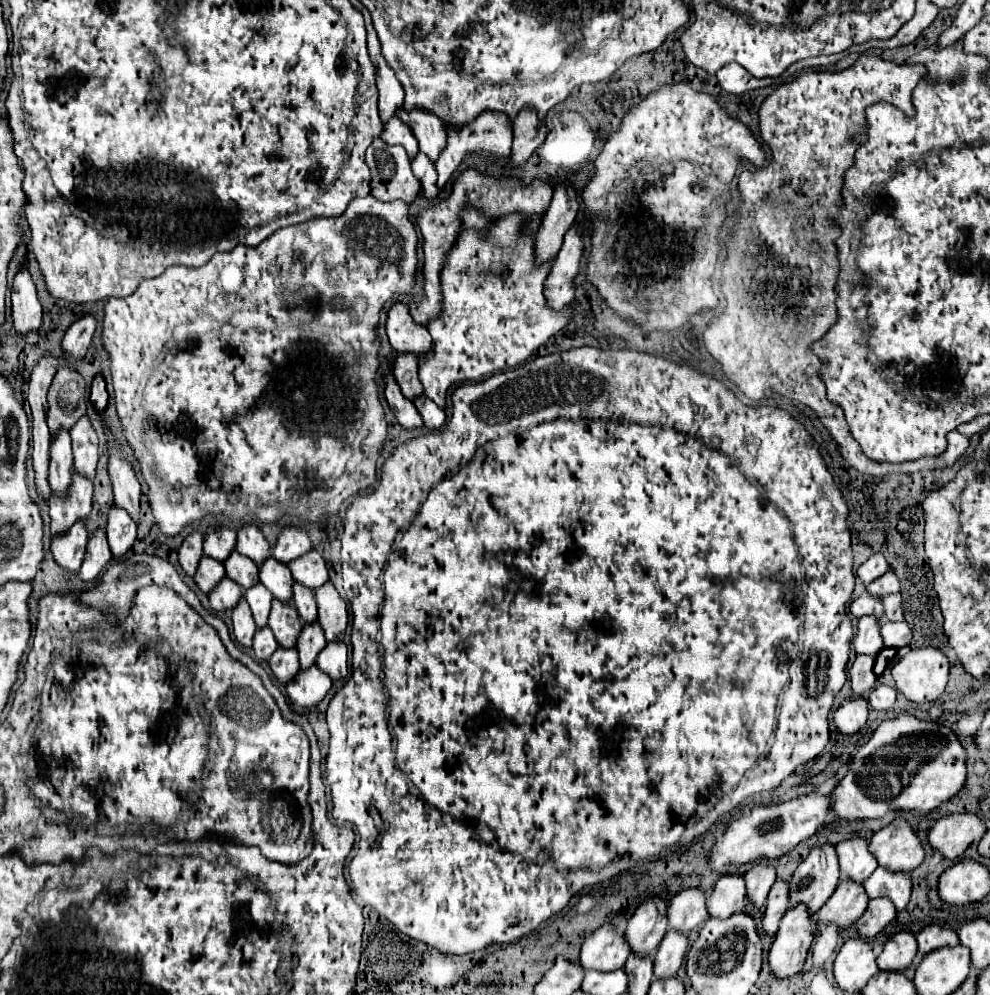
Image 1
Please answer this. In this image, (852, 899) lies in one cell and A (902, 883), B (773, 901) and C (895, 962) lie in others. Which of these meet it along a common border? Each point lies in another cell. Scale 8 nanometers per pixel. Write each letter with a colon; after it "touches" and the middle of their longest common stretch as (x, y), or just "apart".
A: touches (866, 891)
B: apart
C: apart

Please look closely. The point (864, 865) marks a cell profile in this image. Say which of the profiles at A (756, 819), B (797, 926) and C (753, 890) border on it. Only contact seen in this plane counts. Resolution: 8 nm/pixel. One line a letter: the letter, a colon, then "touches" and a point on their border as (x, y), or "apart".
A: apart
B: apart
C: apart

